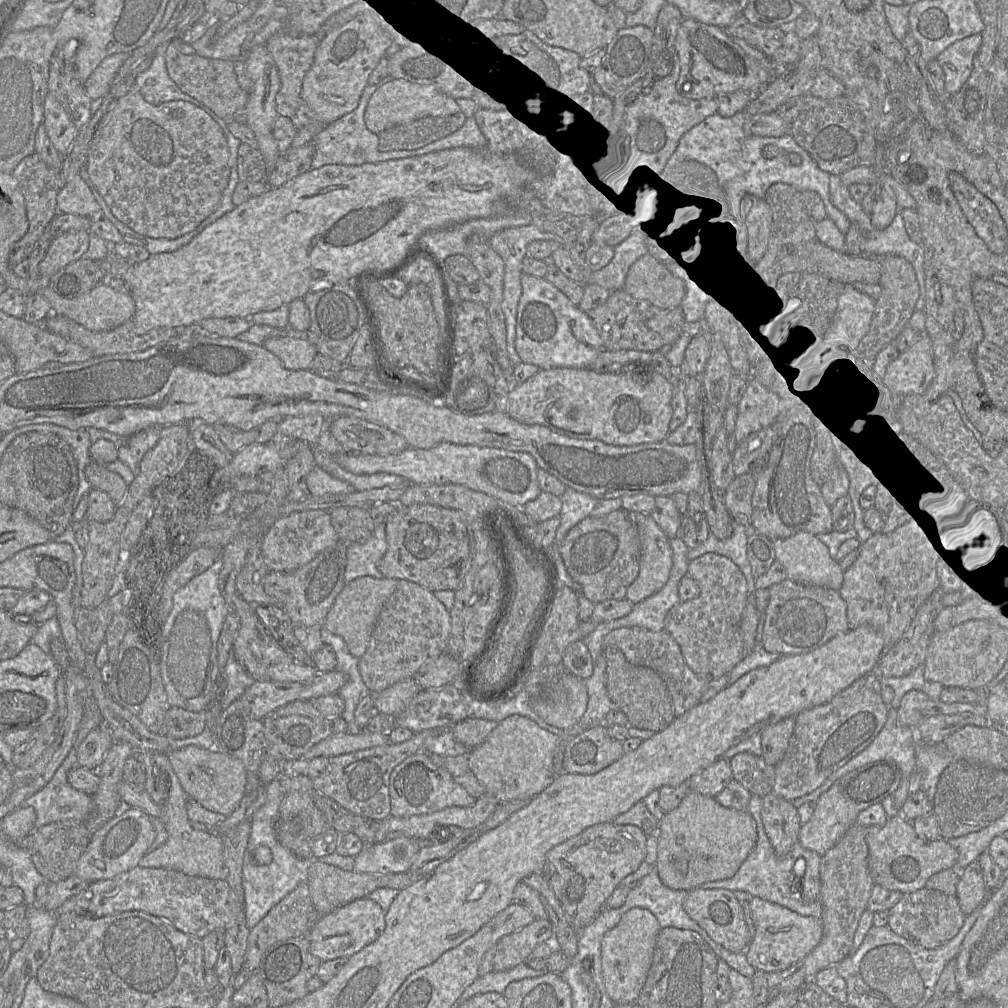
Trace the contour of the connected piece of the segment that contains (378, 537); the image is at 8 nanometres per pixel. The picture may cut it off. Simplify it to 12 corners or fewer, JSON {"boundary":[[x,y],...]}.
{"boundary":[[385,523],[364,543],[347,549],[346,584],[382,579],[378,563],[387,551]]}

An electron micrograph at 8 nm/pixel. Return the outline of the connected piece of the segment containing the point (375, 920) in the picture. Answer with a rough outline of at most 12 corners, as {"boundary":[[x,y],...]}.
{"boundary":[[363,897],[320,916],[307,936],[322,962],[349,958],[384,932]]}

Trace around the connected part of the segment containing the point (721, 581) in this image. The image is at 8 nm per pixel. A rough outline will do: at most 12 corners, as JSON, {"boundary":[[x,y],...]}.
{"boundary":[[706,553],[687,575],[700,595],[664,630],[693,672],[719,678],[746,656],[747,581]]}

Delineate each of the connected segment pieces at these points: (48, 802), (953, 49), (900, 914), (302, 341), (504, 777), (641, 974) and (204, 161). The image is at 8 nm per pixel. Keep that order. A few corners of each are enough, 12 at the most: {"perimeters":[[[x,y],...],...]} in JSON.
{"perimeters":[[[71,749],[51,781],[21,805],[35,810],[36,827],[84,821],[91,796],[74,789]],[[981,34],[956,41],[937,56],[944,89],[957,93],[968,80]],[[926,887],[888,911],[894,933],[927,949],[966,917],[956,896]],[[304,335],[271,337],[263,346],[291,370],[310,369],[318,354]],[[511,715],[470,750],[499,802],[531,800],[556,778],[559,735]],[[627,911],[601,943],[614,1004],[636,1003],[661,927]],[[137,81],[86,170],[129,228],[183,235],[219,206],[227,139]]]}

